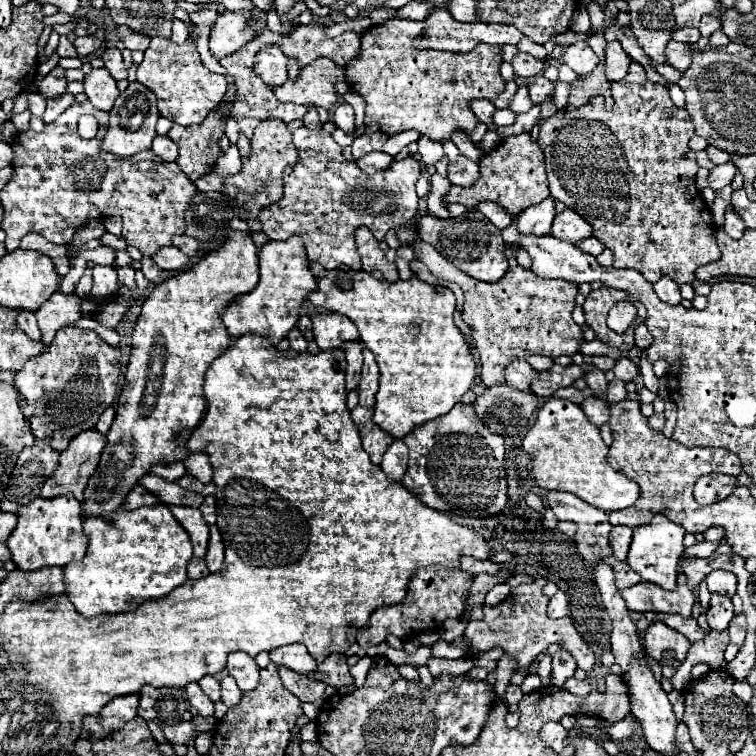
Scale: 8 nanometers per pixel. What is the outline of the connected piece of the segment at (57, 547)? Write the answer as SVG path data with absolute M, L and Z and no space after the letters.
M61 495L55 499L33 499L29 505L19 507L17 527L7 539L7 549L11 551L11 561L25 571L41 567L65 567L71 561L85 557L87 537L83 533L81 503L73 495Z

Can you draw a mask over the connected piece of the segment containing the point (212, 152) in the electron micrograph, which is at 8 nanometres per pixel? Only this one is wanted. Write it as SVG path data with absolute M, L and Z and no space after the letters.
M219 109L211 111L207 119L199 125L173 125L169 129L169 139L177 143L179 169L191 179L199 179L215 167L219 157L219 137L225 133L225 121Z

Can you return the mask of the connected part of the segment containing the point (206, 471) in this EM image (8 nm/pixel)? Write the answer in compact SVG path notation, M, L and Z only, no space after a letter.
M193 453L185 459L185 469L187 469L187 475L195 477L197 481L201 481L203 485L211 483L211 473L213 473L213 467L209 463L209 457L203 455L203 453Z

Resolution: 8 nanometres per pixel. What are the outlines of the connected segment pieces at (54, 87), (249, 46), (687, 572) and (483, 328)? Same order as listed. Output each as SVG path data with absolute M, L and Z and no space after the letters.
M61 67L51 69L49 75L43 77L43 81L37 87L37 93L41 93L45 99L55 99L67 91L67 79L65 71Z
M263 29L263 31L259 31L259 33L255 35L253 41L245 43L239 51L235 51L235 53L231 53L231 55L219 59L219 63L229 71L229 75L233 75L233 81L235 81L235 87L237 87L237 97L235 97L235 103L233 103L233 107L231 107L229 117L235 117L235 119L237 119L241 131L243 131L247 137L251 137L253 131L255 131L255 127L257 127L261 121L265 121L267 117L277 117L277 119L283 119L285 123L291 123L291 121L295 121L295 119L303 119L303 115L307 113L307 107L305 107L305 105L295 105L295 103L281 103L281 101L277 101L277 97L273 95L273 91L271 91L267 85L263 85L263 81L253 73L253 63L255 63L257 53L259 53L265 45L271 45L271 43L275 43L275 41L281 41L281 35L279 35L279 33L273 33L273 31L269 31L269 29Z
M687 557L681 565L681 573L687 577L687 583L689 587L693 587L693 591L699 587L699 583L711 573L713 569L709 567L707 559L701 559L701 557Z
M417 239L417 243L413 243L413 251L415 251L415 257L419 261L423 261L435 277L455 281L463 289L465 305L463 305L461 317L473 331L471 345L475 347L475 353L479 355L481 381L483 381L485 387L491 387L495 383L505 383L503 381L503 369L511 361L509 357L523 357L525 353L545 355L545 357L557 357L557 355L569 355L571 357L571 355L577 353L577 349L581 345L581 337L583 337L583 329L571 319L571 311L575 307L577 285L573 285L569 281L561 281L561 279L541 279L533 271L521 269L521 267L509 269L503 275L503 279L497 281L497 283L481 283L481 281L469 277L467 273L459 271L453 263L443 259L429 243L423 243L421 239Z

